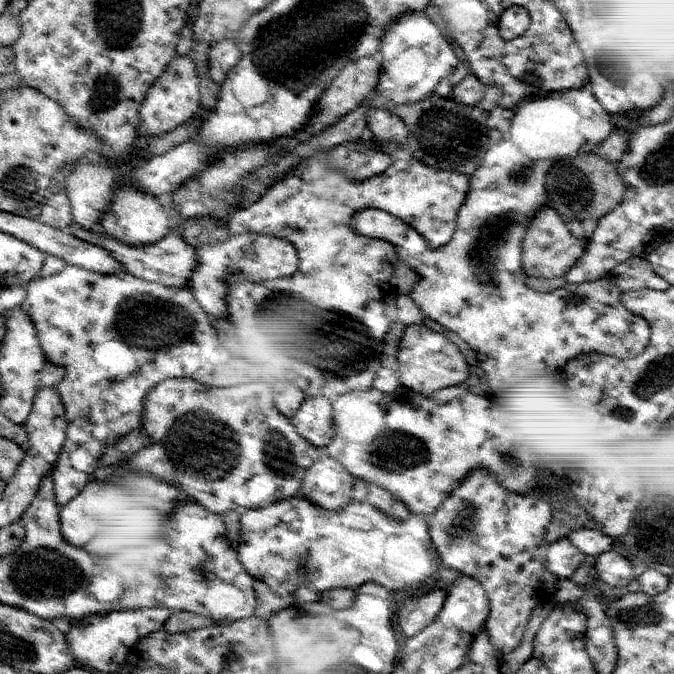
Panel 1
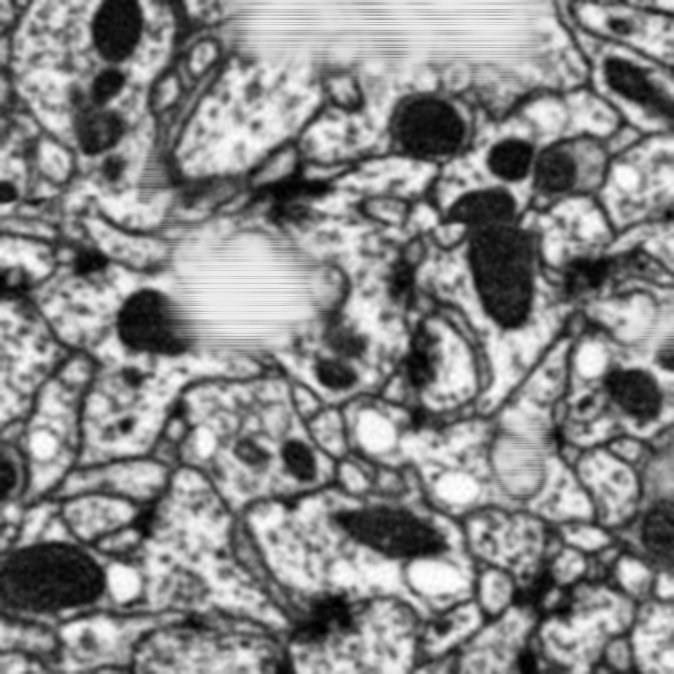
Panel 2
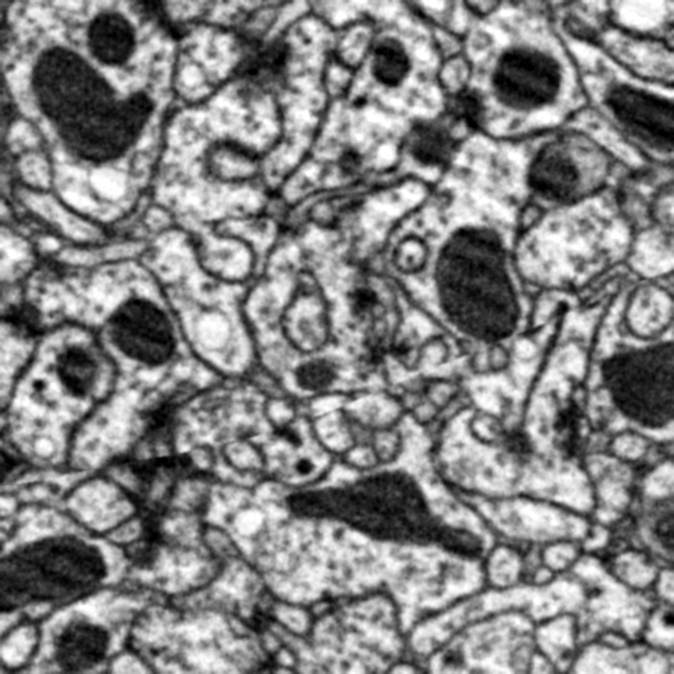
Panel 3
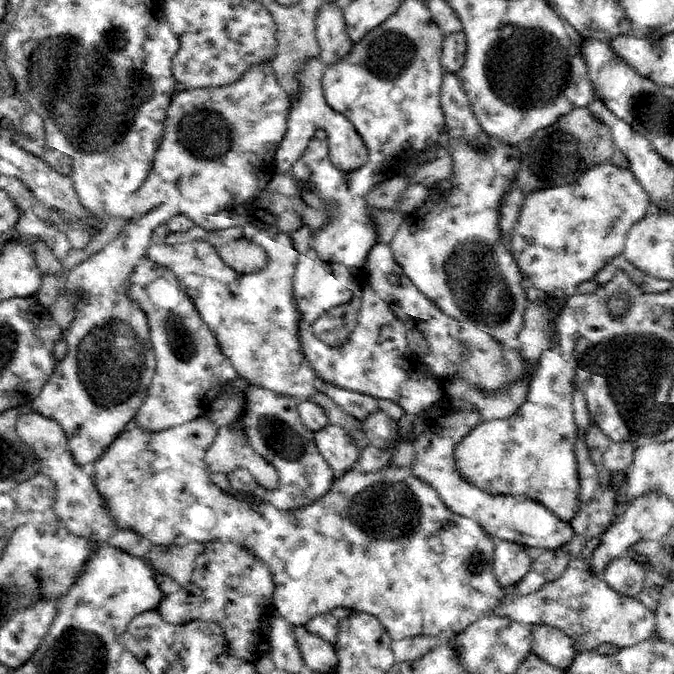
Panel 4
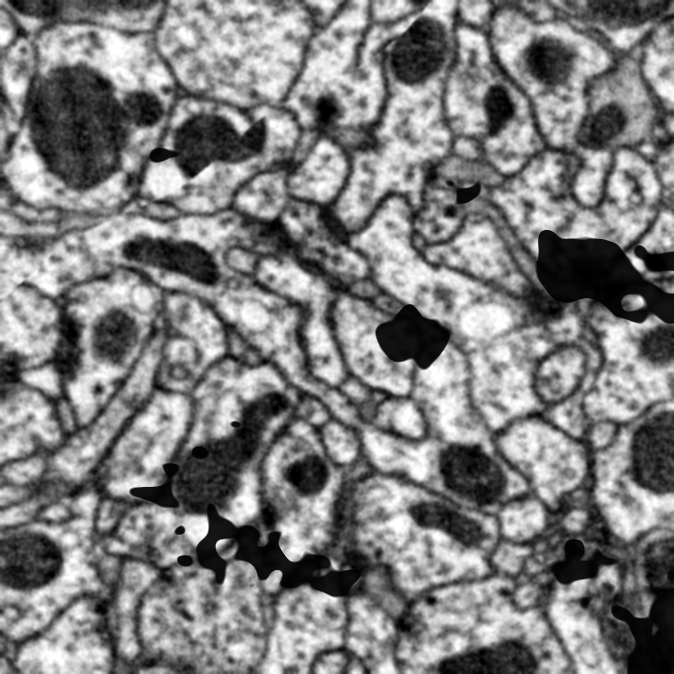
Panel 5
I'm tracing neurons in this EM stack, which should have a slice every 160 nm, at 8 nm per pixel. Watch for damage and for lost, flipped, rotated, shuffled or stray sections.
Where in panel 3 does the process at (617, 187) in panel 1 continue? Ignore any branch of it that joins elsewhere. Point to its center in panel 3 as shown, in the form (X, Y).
(575, 167)

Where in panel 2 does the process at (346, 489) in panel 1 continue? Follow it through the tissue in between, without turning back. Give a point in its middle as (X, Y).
(351, 479)

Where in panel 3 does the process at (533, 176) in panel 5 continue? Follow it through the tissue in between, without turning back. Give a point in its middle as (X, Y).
(569, 245)

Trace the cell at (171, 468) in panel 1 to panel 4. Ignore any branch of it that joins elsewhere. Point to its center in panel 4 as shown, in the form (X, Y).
(271, 421)

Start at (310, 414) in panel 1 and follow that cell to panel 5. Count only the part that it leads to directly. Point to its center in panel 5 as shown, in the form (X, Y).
(343, 446)

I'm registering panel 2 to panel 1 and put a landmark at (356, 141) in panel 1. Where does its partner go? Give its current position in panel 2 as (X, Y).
(338, 130)

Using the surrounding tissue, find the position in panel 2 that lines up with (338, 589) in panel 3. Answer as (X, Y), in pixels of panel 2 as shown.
(348, 600)

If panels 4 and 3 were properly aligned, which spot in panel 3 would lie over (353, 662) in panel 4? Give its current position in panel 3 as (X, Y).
(355, 653)

